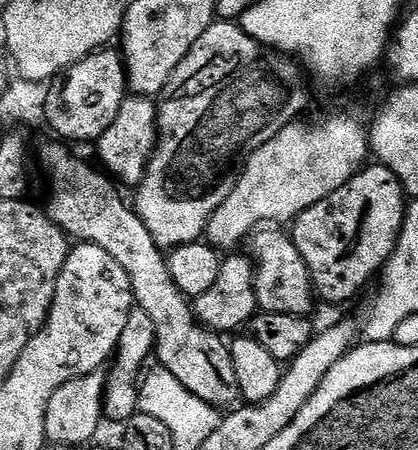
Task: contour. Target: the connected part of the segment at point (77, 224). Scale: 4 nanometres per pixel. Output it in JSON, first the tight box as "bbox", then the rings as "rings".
{"bbox":[38,142,241,409],"rings":[[[55,142],[46,144],[44,152],[38,155],[39,166],[40,163],[44,166],[44,171],[48,174],[49,181],[52,182],[52,192],[48,195],[48,207],[46,206],[46,213],[50,217],[50,221],[54,221],[54,225],[61,227],[64,234],[73,240],[81,243],[93,243],[98,245],[98,249],[106,249],[106,253],[110,253],[110,257],[114,257],[114,261],[118,261],[118,265],[122,265],[122,269],[126,269],[126,277],[130,277],[135,306],[140,307],[142,313],[146,313],[150,317],[150,321],[154,321],[154,333],[156,334],[154,355],[155,358],[160,358],[157,359],[159,366],[174,373],[174,377],[178,377],[178,381],[182,381],[182,385],[186,385],[186,389],[190,393],[194,393],[194,397],[202,397],[202,401],[211,403],[217,409],[231,408],[241,398],[241,393],[238,377],[234,373],[234,361],[229,344],[223,343],[220,340],[223,338],[217,332],[208,330],[197,319],[189,296],[184,295],[182,289],[178,289],[178,285],[174,285],[174,277],[170,277],[165,252],[154,241],[154,237],[150,237],[150,229],[146,229],[146,225],[142,225],[142,221],[130,206],[129,200],[127,203],[120,196],[119,189],[121,190],[121,188],[103,170],[95,171],[90,164],[83,163],[76,155],[71,155],[64,148],[67,146],[63,142]]]}

